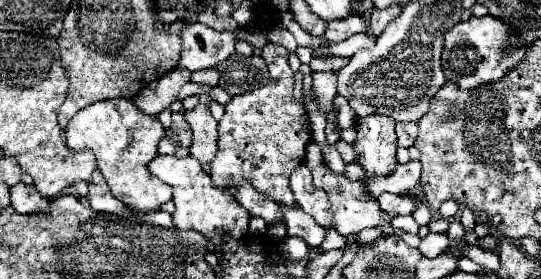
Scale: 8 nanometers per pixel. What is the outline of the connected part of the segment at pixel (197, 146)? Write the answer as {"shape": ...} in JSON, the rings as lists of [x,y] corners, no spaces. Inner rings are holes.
{"shape":[[[202,84],[206,88],[204,94],[198,94],[198,106],[190,112],[184,114],[186,122],[192,128],[192,146],[190,146],[190,154],[200,160],[202,164],[212,162],[214,154],[216,154],[216,140],[218,140],[218,130],[216,130],[216,120],[212,118],[208,106],[212,102],[210,98],[210,90],[214,86],[210,84]]]}

